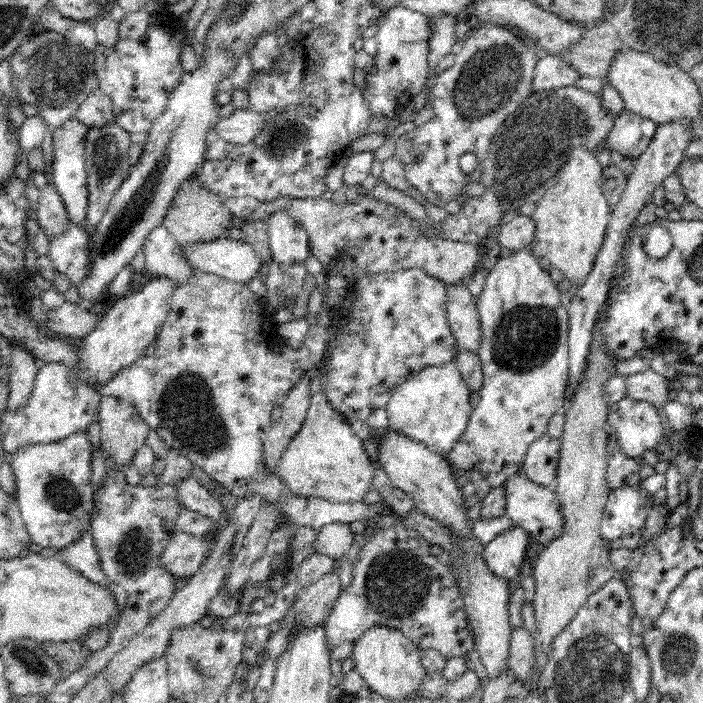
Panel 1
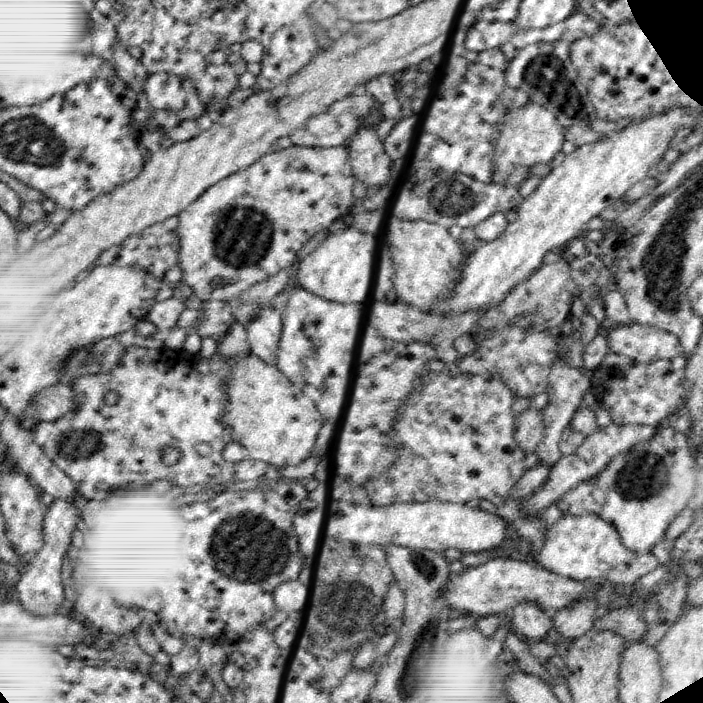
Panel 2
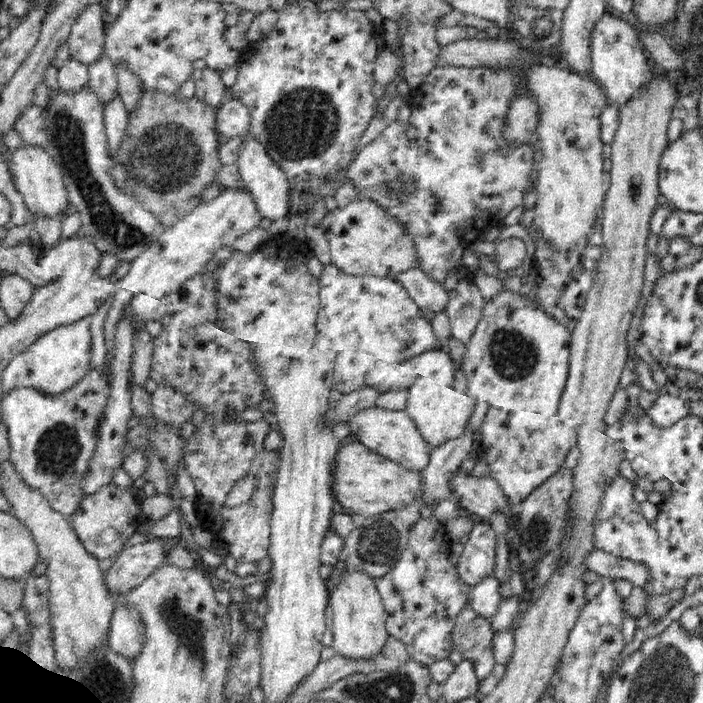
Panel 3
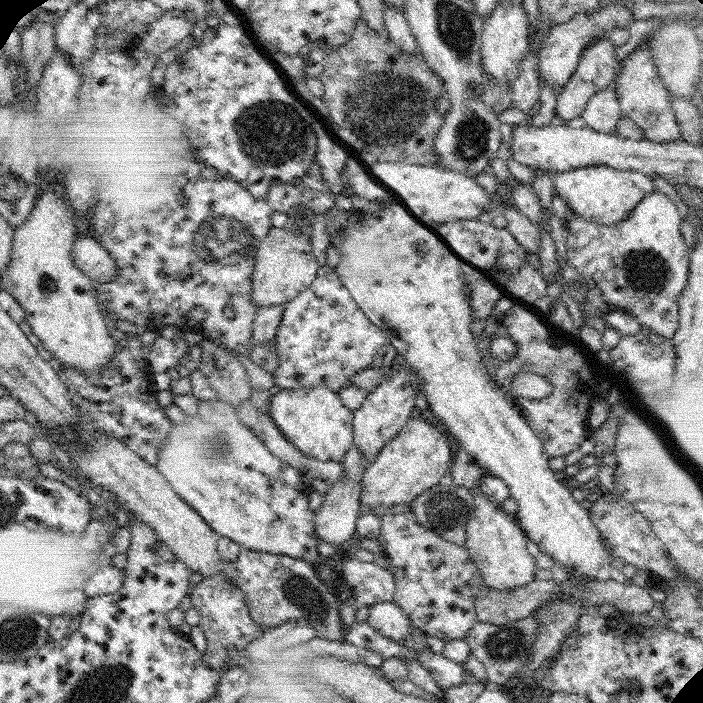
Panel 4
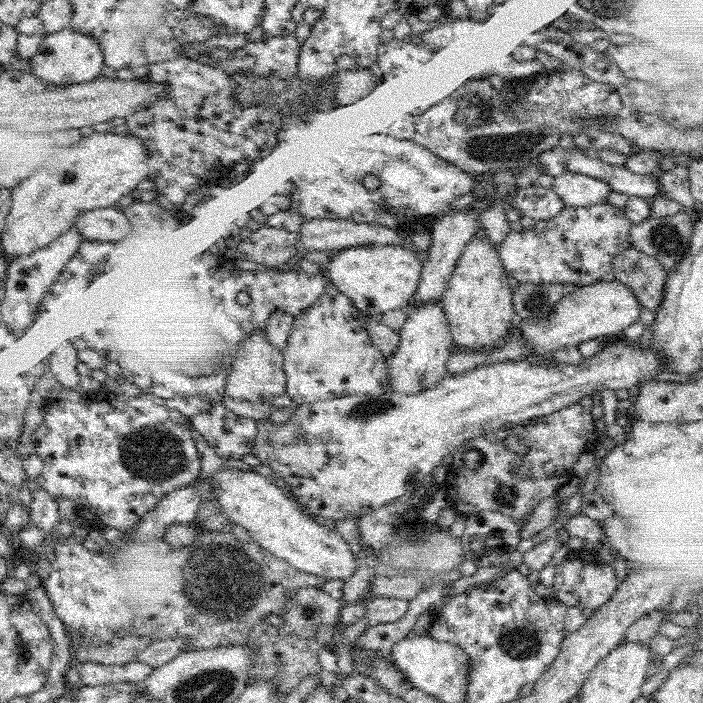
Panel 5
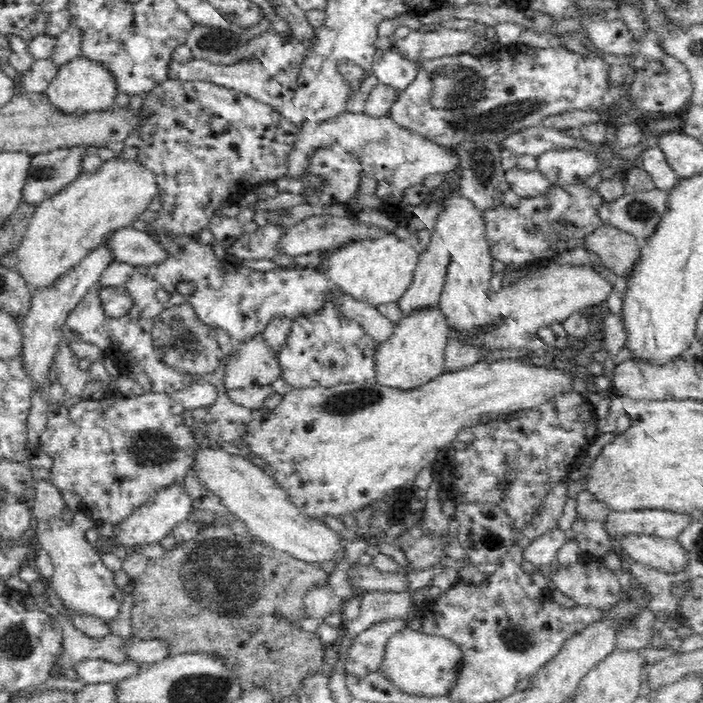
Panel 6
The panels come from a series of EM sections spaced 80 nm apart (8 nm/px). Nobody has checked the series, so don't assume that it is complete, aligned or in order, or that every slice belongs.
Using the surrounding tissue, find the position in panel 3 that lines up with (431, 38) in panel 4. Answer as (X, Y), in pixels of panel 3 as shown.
(91, 124)

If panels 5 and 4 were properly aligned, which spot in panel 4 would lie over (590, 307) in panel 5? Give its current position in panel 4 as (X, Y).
(486, 542)

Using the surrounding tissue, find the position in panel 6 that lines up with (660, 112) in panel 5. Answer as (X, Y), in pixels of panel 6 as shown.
(641, 90)

